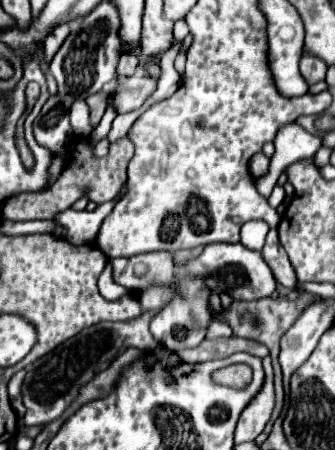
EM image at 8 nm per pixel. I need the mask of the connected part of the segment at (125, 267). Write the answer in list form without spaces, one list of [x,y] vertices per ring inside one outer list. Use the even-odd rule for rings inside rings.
[[[240,242],[208,244],[198,258],[188,260],[184,266],[178,266],[170,252],[148,252],[128,258],[114,258],[112,268],[114,282],[126,290],[146,290],[150,286],[170,286],[174,290],[172,300],[150,322],[152,336],[170,352],[194,348],[204,340],[212,312],[210,308],[196,308],[196,302],[206,300],[212,292],[228,294],[234,300],[258,300],[270,296],[276,288],[272,270],[264,262],[262,254],[244,248]]]

